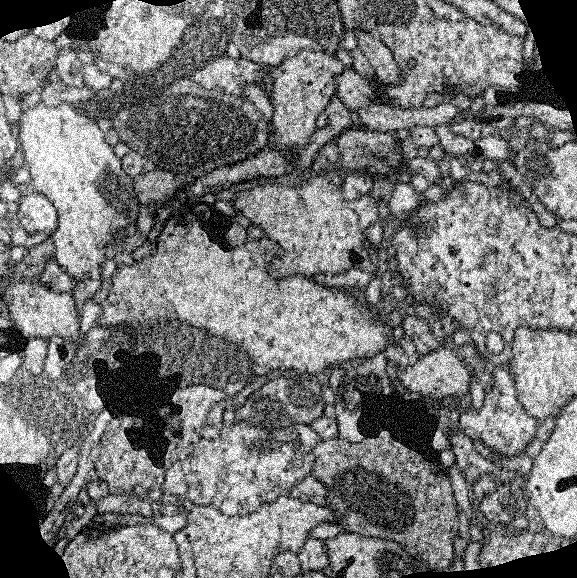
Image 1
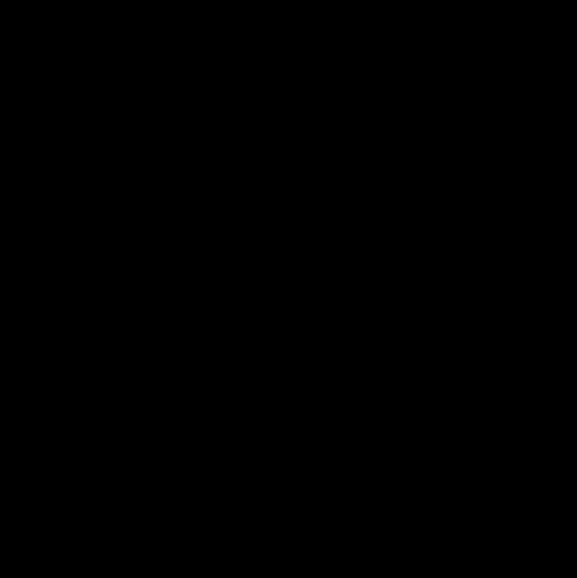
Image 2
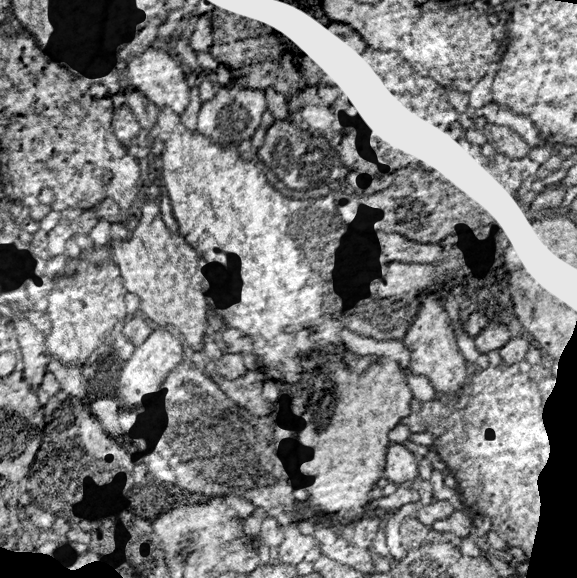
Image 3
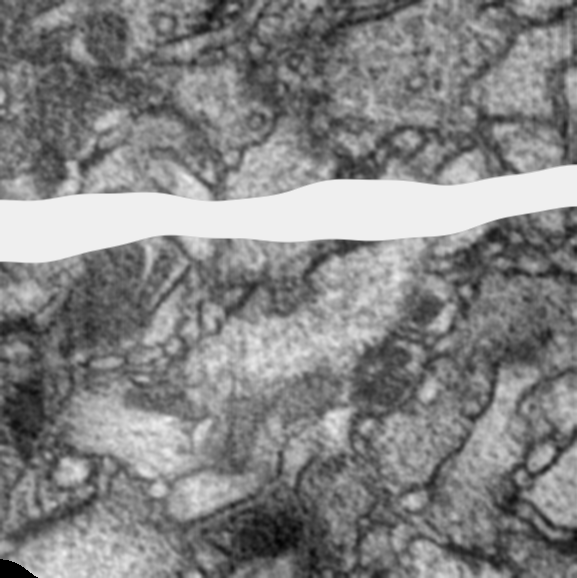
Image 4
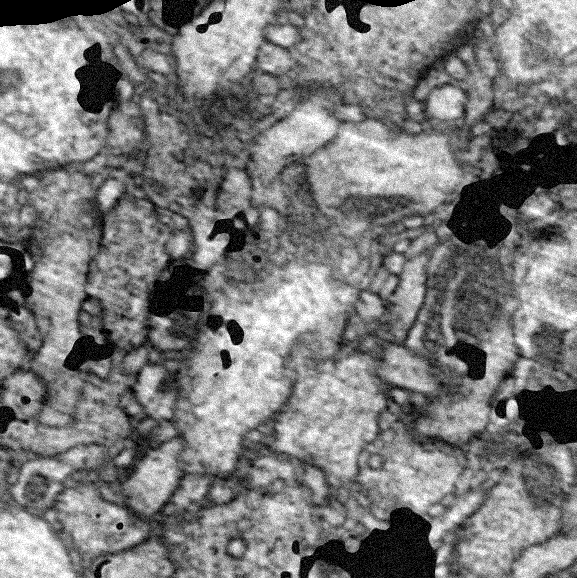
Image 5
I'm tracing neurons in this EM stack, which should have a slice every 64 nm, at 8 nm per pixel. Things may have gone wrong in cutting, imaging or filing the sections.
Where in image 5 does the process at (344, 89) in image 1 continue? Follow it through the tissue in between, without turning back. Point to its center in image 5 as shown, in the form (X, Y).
(411, 479)

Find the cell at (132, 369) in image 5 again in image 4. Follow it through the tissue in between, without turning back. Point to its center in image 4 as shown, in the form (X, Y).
(443, 345)

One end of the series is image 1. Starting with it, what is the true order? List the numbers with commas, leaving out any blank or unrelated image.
1, 3, 4, 5

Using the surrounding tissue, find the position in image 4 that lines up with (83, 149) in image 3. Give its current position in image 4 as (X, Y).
(378, 99)

